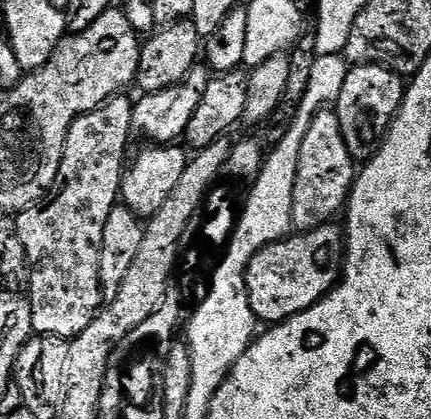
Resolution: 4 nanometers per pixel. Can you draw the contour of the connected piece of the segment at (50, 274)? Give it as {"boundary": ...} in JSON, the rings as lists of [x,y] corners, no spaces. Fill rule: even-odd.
{"boundary":[[[118,96],[109,99],[104,106],[97,110],[93,110],[89,114],[79,116],[71,124],[71,128],[67,132],[67,140],[63,144],[63,160],[59,164],[59,172],[56,178],[52,179],[51,185],[48,187],[47,193],[36,206],[29,206],[16,215],[17,235],[19,240],[23,240],[23,248],[27,252],[27,260],[29,261],[29,289],[27,297],[31,304],[31,312],[33,313],[33,332],[34,335],[50,334],[51,336],[59,336],[66,340],[72,340],[78,334],[82,334],[87,328],[87,324],[91,324],[91,320],[96,318],[103,306],[103,295],[101,293],[101,249],[103,248],[104,229],[107,228],[107,216],[111,216],[114,206],[118,205],[119,195],[121,193],[121,183],[124,179],[127,169],[127,158],[125,162],[125,153],[129,150],[129,134],[134,133],[133,129],[133,108],[134,103],[128,102],[125,96]]]}

